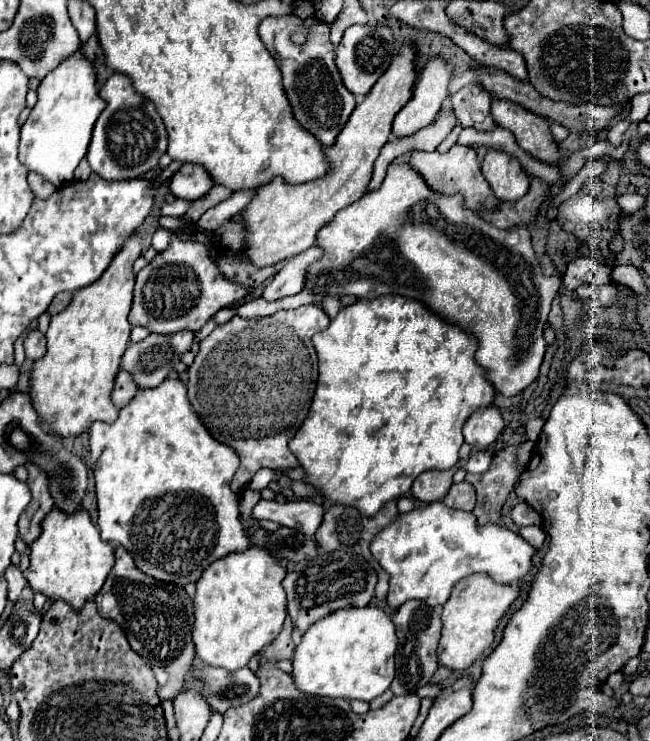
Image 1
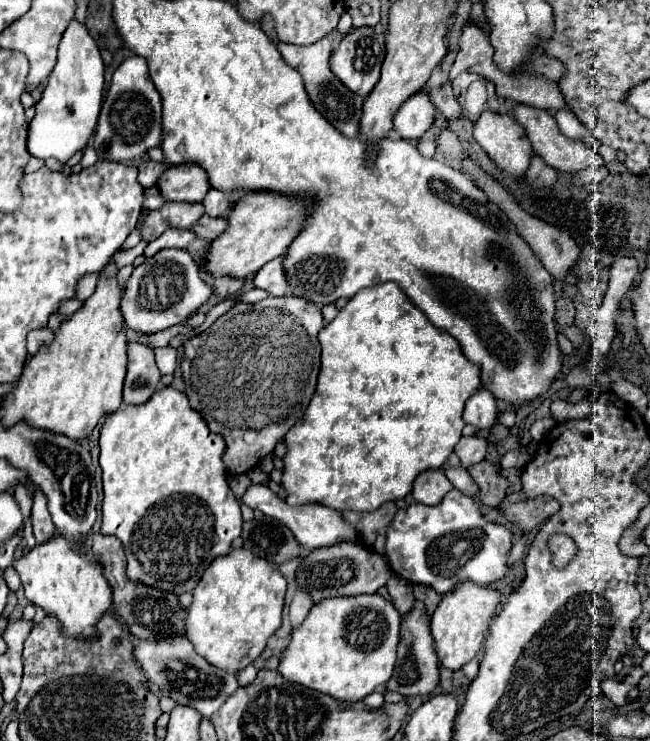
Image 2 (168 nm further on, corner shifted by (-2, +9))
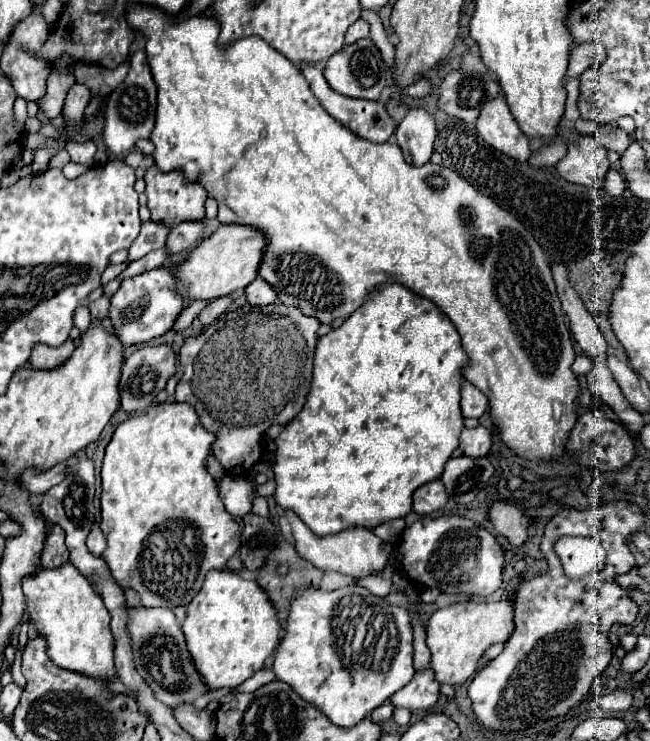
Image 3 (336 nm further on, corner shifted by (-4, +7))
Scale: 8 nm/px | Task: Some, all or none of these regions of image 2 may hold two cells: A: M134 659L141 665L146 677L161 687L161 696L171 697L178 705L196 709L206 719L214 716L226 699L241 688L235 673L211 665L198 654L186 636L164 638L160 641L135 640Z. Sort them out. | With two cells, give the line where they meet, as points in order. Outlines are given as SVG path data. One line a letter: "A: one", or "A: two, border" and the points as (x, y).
A: one

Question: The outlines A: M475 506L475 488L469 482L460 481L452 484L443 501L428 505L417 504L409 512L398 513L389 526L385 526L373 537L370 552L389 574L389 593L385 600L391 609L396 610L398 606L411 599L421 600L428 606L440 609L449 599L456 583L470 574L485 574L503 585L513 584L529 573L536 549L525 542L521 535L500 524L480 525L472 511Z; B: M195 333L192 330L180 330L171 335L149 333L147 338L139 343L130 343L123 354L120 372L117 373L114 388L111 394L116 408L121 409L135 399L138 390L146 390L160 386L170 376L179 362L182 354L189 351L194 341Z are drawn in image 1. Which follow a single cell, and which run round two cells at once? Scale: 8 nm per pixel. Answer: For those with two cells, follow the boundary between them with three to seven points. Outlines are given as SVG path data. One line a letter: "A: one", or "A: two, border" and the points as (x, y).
A: two, border (442, 503), (448, 507), (471, 511)
B: two, border (121, 369), (126, 369), (140, 388)

